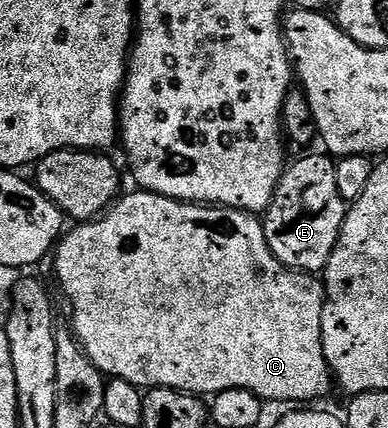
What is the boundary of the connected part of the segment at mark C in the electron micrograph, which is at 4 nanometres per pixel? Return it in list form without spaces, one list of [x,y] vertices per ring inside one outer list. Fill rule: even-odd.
[[[136,191],[137,193],[126,192],[118,196],[117,200],[101,214],[100,217],[78,224],[77,229],[73,229],[62,236],[59,244],[55,249],[55,258],[57,257],[57,281],[61,284],[61,289],[65,292],[65,297],[69,300],[69,305],[73,308],[73,319],[71,326],[73,336],[76,337],[77,343],[81,346],[82,352],[89,357],[89,361],[98,371],[109,379],[126,381],[137,386],[142,391],[150,389],[178,389],[180,393],[192,393],[194,395],[216,395],[227,391],[228,389],[246,389],[251,391],[255,396],[260,397],[262,402],[269,401],[301,401],[297,403],[313,403],[316,397],[325,397],[329,393],[329,388],[334,388],[335,382],[332,373],[329,372],[329,364],[323,355],[323,339],[321,338],[321,320],[323,319],[323,307],[325,306],[325,286],[312,273],[300,273],[297,269],[289,269],[280,261],[271,251],[267,243],[267,235],[262,218],[255,213],[245,213],[241,209],[227,209],[216,205],[194,205],[192,201],[176,201],[170,197],[164,197],[158,193],[146,193]]]

